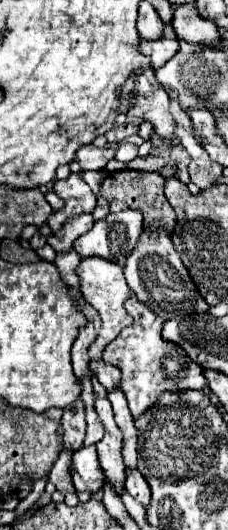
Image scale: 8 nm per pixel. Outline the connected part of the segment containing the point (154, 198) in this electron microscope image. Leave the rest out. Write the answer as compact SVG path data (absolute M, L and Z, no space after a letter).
M120 170L104 178L104 182L100 184L100 194L110 202L112 212L140 210L144 216L144 226L148 226L148 230L168 230L172 234L172 228L176 226L176 214L164 196L164 182L166 178L162 178L158 172Z

